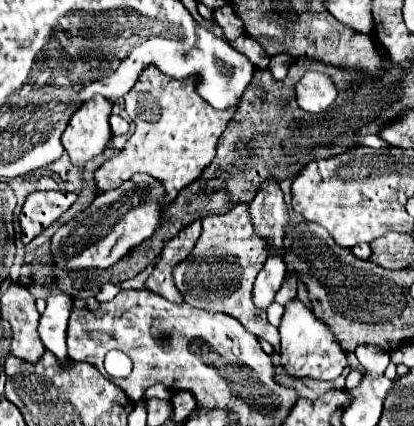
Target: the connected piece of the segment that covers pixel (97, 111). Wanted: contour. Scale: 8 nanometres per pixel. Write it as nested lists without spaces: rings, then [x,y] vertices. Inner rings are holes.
[[[90,98],[70,118],[66,130],[62,132],[62,146],[68,152],[72,164],[82,166],[90,158],[102,154],[112,136],[108,116],[110,102],[106,98]]]

